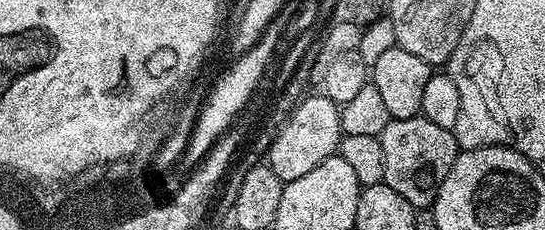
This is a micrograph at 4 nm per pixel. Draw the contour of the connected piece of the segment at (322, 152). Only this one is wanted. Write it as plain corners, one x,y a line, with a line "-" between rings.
325,95
319,97
304,96
301,104
293,111
293,115
281,127
277,139
273,139
271,149
267,152
265,161
270,165
273,175
284,183
293,179
301,179
301,175
313,171
317,163
336,156
341,140
339,128
340,106
330,101

